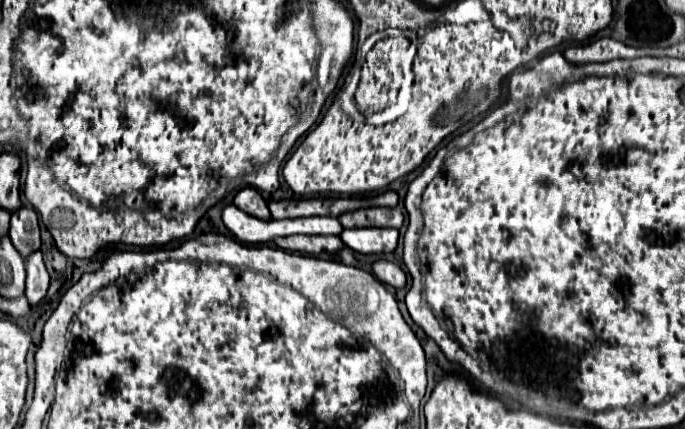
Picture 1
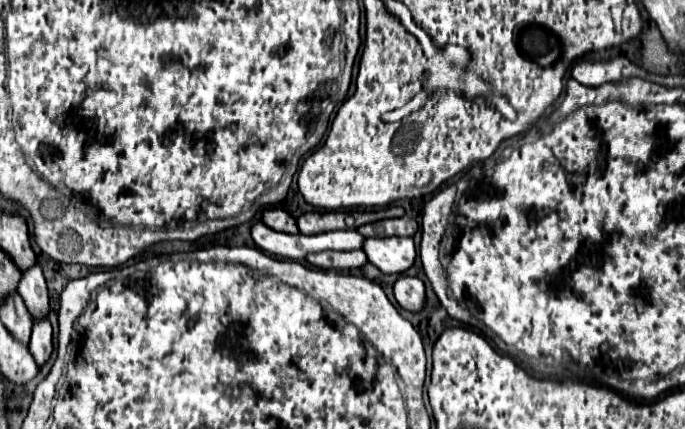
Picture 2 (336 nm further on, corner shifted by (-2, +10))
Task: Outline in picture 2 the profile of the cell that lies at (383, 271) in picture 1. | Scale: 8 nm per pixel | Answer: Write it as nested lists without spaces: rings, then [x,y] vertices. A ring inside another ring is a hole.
[[[402,276],[394,284],[394,296],[398,304],[408,312],[420,312],[426,304],[426,288],[420,278]]]

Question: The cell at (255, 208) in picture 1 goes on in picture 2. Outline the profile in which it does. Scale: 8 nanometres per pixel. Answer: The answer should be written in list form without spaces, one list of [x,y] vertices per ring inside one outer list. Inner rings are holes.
[[[270,208],[270,210],[266,210],[264,216],[262,216],[262,222],[264,222],[268,228],[276,230],[276,232],[298,234],[296,220],[294,220],[288,212],[284,212],[284,210],[280,210],[280,208]]]

